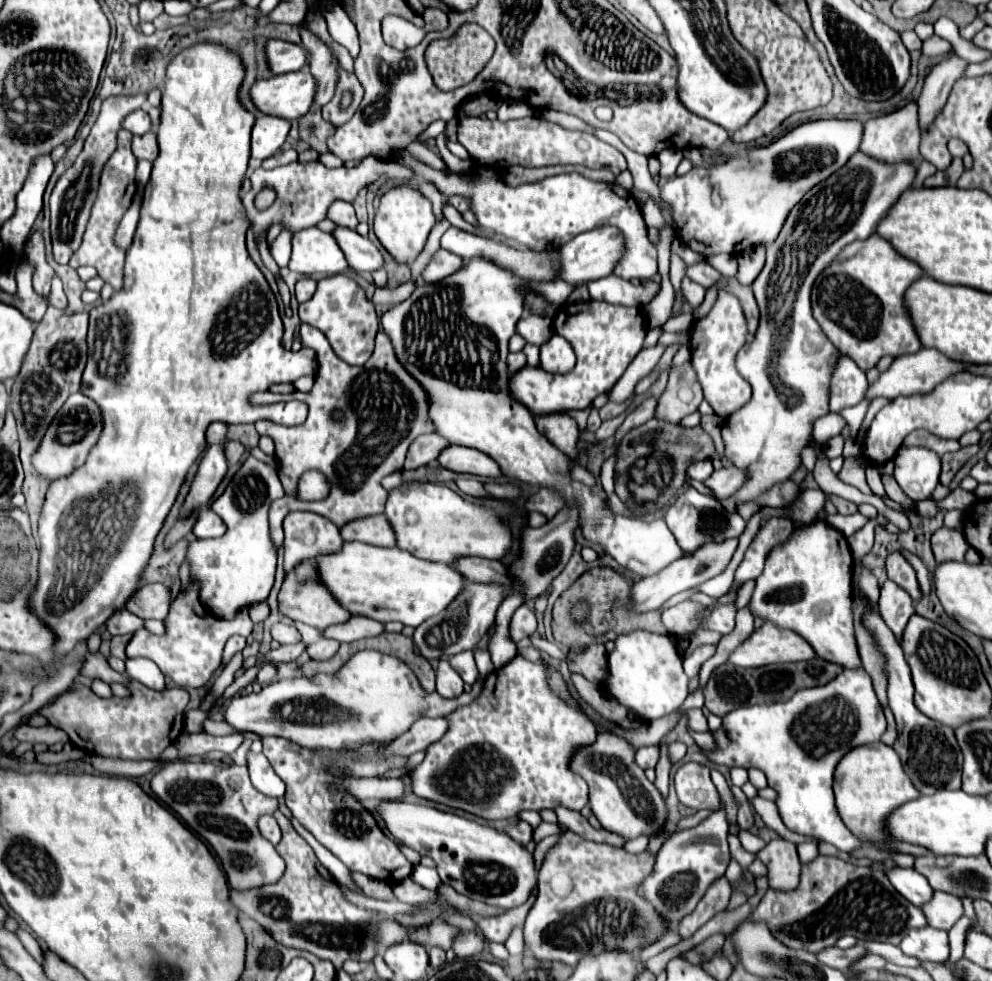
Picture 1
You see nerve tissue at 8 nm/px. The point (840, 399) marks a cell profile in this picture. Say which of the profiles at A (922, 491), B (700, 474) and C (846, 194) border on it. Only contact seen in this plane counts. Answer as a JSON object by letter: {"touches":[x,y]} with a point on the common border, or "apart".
{"A":"apart","B":"apart","C":{"touches":[828,381]}}

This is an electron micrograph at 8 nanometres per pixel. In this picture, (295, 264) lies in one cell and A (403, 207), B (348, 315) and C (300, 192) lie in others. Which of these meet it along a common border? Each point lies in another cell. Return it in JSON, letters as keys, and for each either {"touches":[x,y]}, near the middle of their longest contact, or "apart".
{"A":"apart","B":{"touches":[333,274]},"C":{"touches":[304,229]}}

